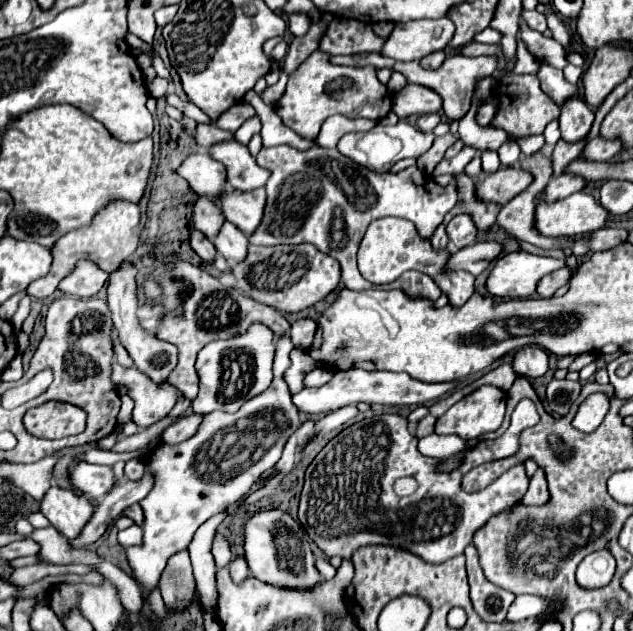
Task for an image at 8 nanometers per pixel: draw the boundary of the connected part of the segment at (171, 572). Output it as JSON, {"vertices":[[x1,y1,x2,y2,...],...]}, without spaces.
{"vertices":[[177,552,169,558,167,570,161,578,161,594,165,596,165,604,169,608,183,608,191,602,195,592,195,580,191,572,189,552]]}

